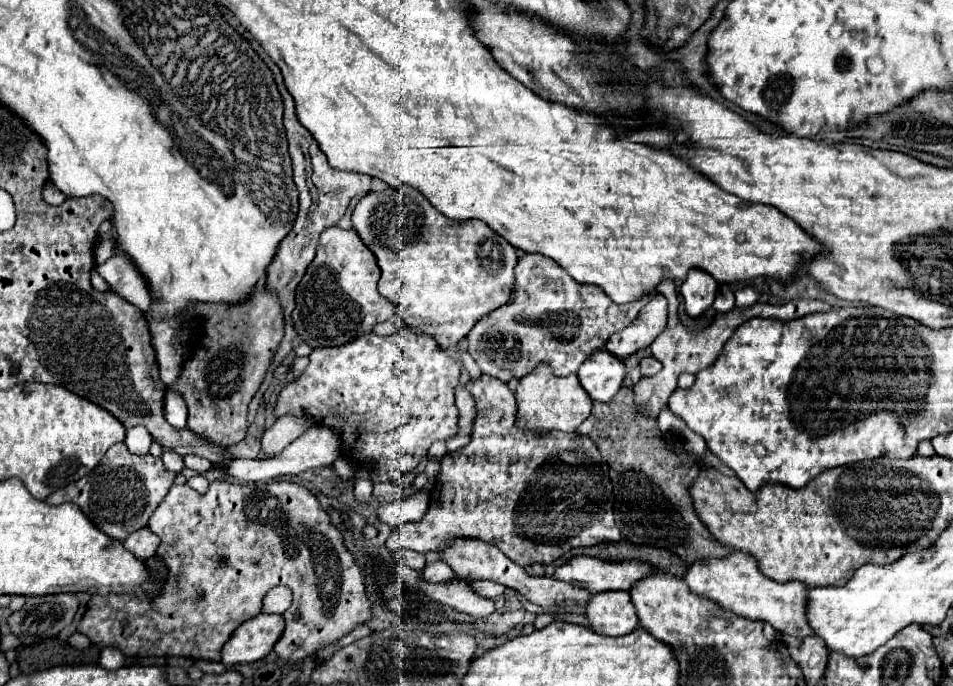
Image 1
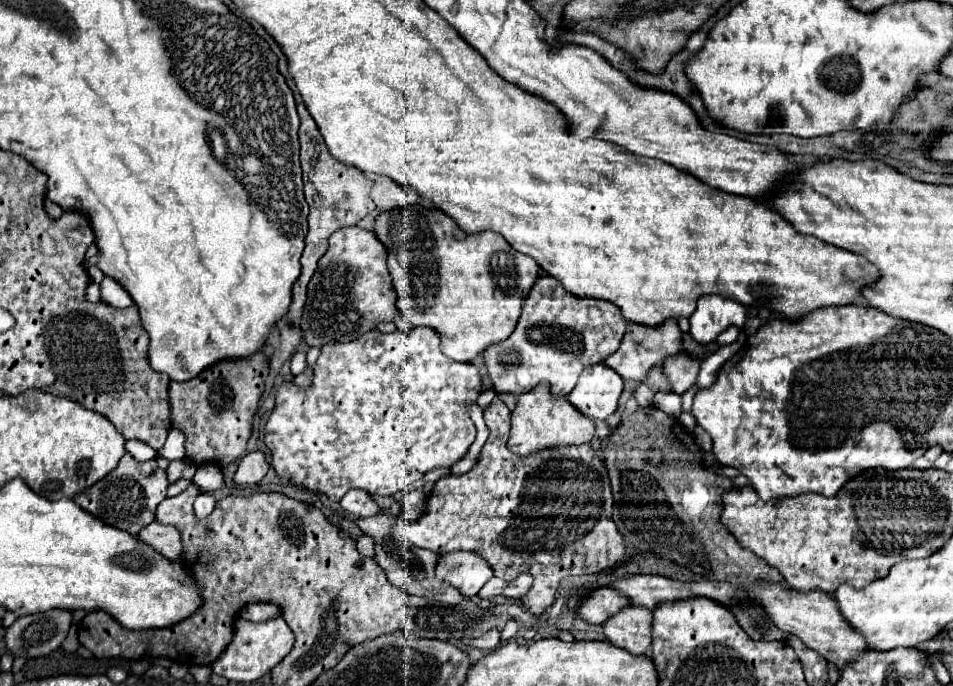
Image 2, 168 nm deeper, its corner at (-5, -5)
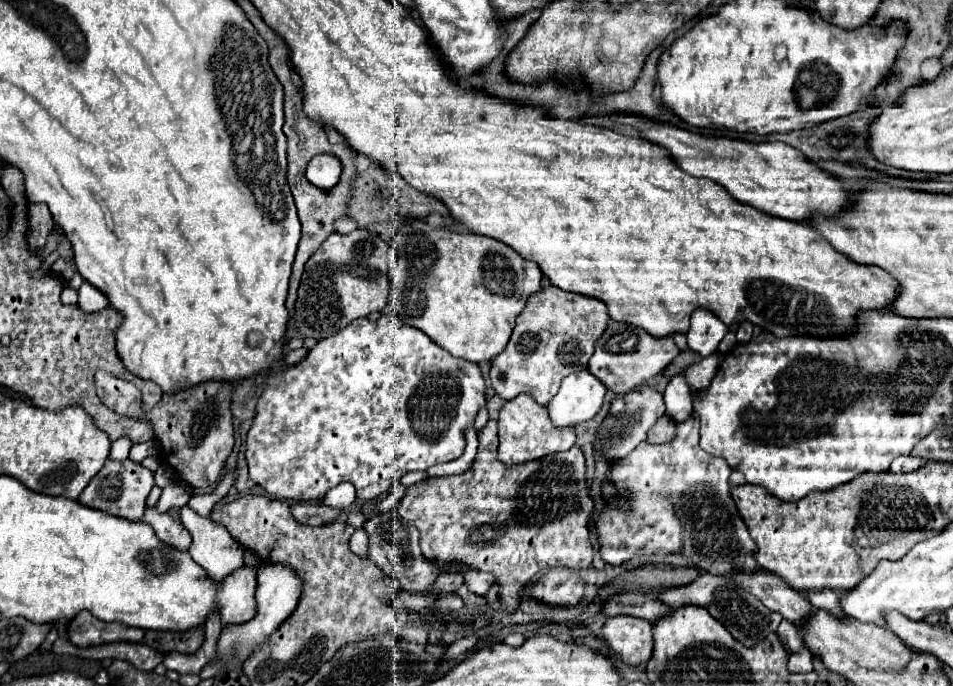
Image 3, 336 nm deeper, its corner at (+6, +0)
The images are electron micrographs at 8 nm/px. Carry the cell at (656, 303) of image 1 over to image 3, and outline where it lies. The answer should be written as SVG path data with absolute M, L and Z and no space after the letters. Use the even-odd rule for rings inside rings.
M611 320L607 330L595 344L595 354L591 356L587 368L615 394L627 394L635 386L647 384L651 378L655 378L677 354L679 354L679 348L675 346L673 336L655 338L637 326Z

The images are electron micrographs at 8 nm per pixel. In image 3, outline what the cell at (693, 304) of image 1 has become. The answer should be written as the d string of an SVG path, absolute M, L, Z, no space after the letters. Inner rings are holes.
M695 310L695 314L691 314L691 326L687 332L687 346L691 350L699 352L701 356L709 356L717 350L717 344L727 334L727 330L729 328L723 326L723 322L719 322L719 318L715 318L713 312Z

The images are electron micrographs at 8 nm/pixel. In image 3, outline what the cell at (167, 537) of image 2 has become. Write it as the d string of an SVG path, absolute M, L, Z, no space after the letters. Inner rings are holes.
M155 506L147 508L143 514L143 522L149 524L161 542L185 552L191 546L191 534L181 522L175 522L169 514L161 514Z

